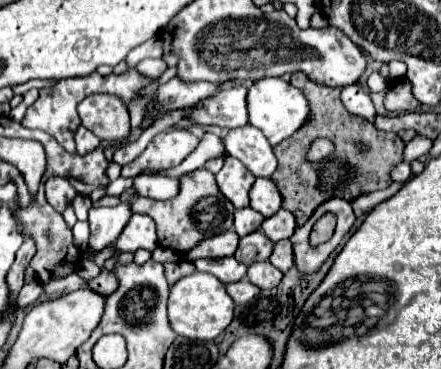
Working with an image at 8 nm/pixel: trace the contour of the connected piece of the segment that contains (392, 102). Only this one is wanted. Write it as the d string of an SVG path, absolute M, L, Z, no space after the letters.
M406 78L394 80L384 96L384 106L388 112L414 112L420 102L410 92L410 82Z

